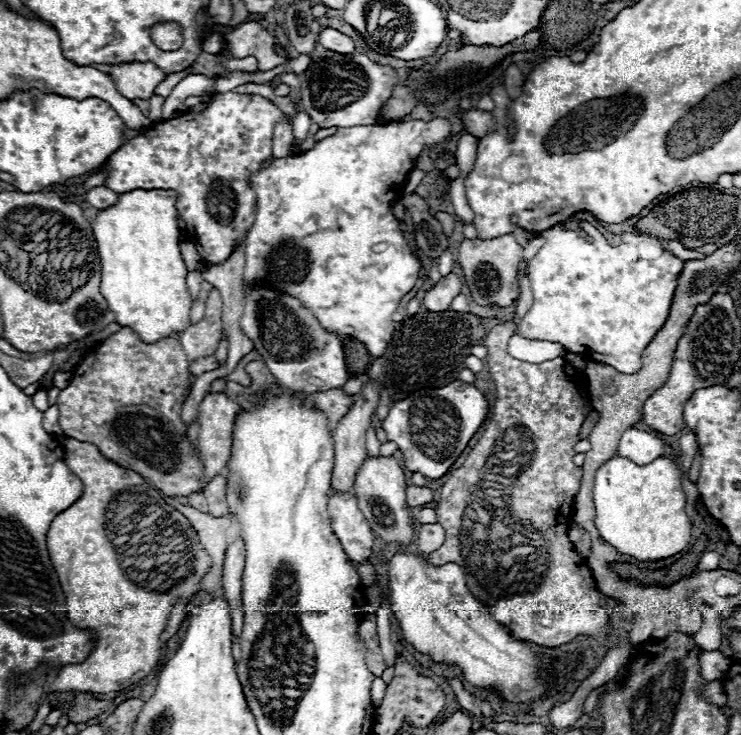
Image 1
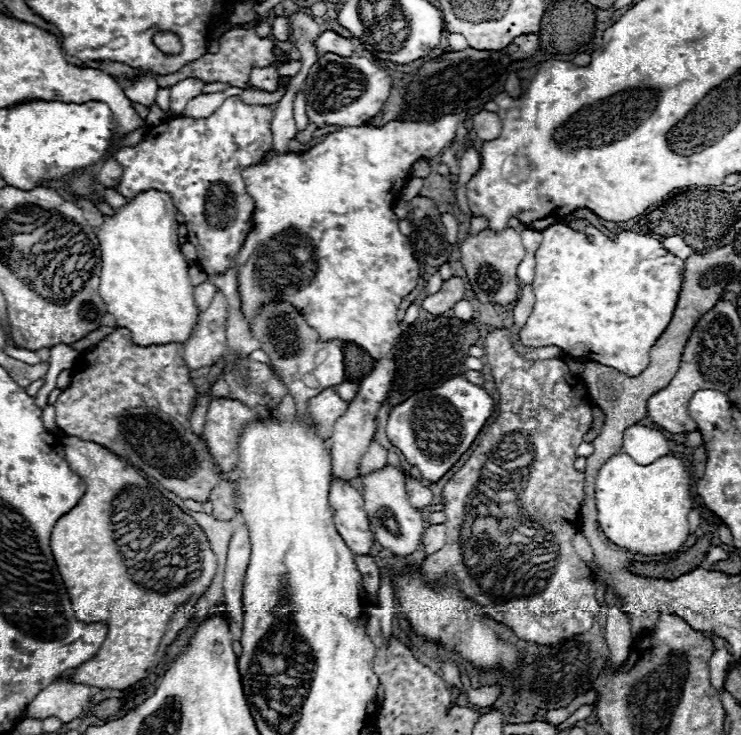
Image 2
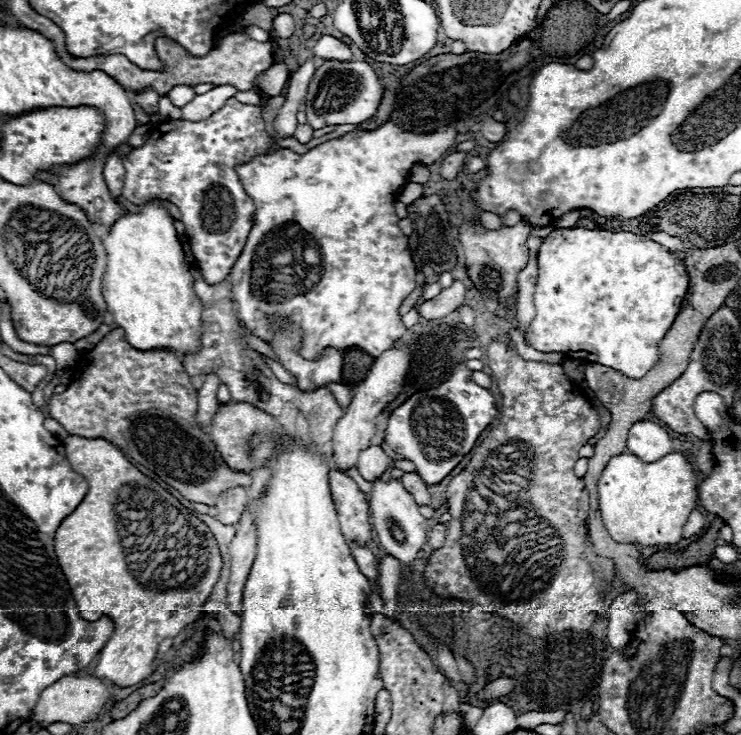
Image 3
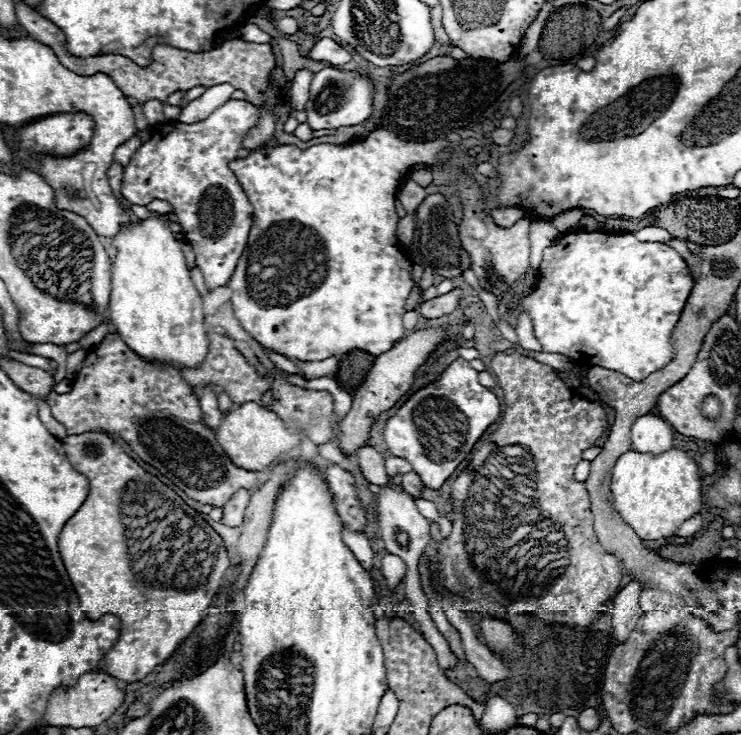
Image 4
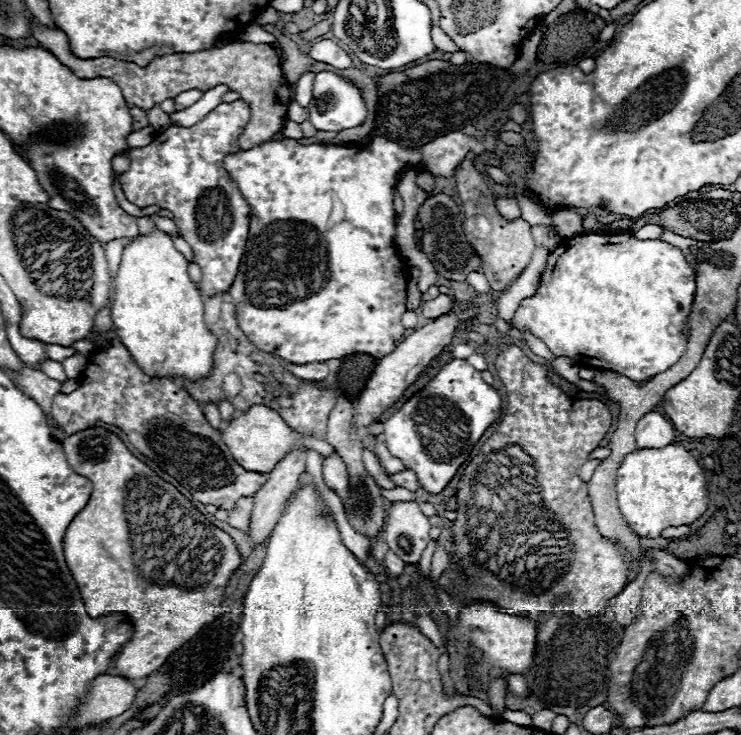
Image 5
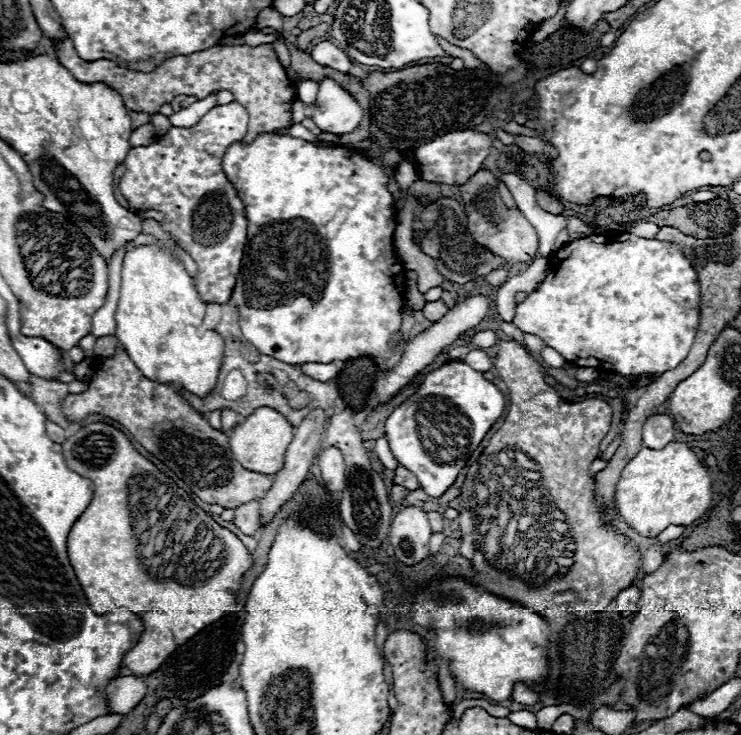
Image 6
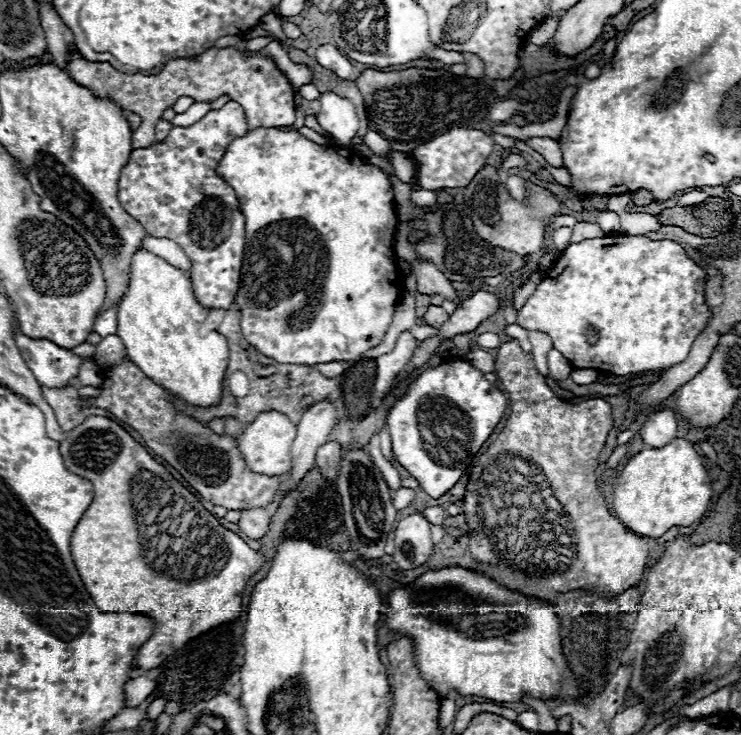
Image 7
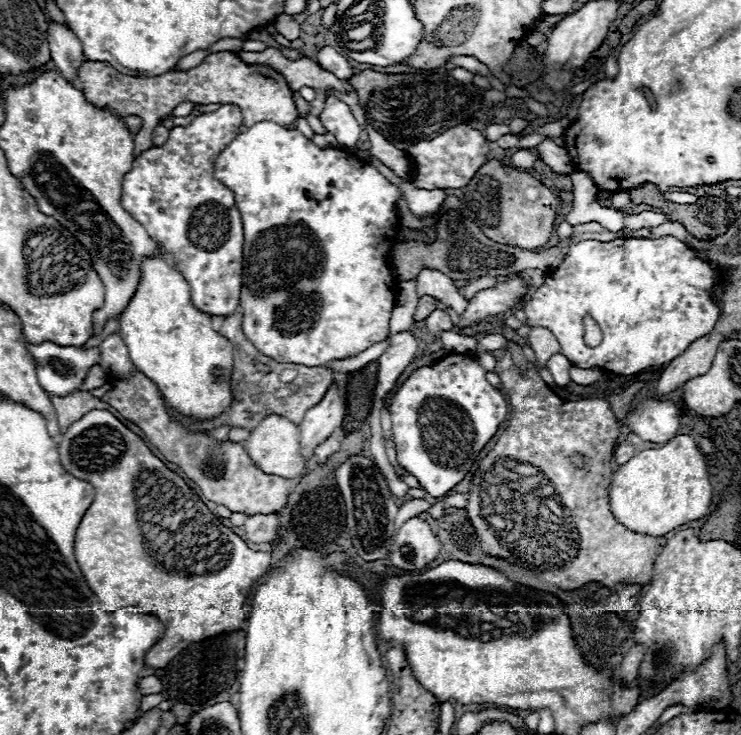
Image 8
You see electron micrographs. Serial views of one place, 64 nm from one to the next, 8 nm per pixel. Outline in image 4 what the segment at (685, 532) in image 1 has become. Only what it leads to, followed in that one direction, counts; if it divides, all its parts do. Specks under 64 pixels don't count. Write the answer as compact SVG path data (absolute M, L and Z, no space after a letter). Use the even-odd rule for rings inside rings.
M670 448L658 456L626 452L618 458L610 490L614 494L614 508L624 522L642 540L660 540L674 536L674 530L702 510L702 478L698 464L678 448Z

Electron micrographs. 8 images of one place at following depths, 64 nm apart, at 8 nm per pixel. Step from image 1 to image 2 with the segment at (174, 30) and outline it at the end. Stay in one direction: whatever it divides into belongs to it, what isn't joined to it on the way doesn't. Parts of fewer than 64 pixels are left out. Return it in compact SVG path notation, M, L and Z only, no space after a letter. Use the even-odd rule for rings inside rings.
M158 32L154 36L154 44L166 56L174 56L174 54L182 52L182 44L180 44L180 40L172 32Z

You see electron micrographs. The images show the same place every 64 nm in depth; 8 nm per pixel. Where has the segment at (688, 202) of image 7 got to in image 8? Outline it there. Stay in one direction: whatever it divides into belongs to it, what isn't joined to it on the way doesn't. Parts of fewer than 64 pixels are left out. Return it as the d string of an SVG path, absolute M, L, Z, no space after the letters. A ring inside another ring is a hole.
M666 190L662 196L668 202L696 202L698 200L694 194L688 194L688 192L670 192L670 190Z

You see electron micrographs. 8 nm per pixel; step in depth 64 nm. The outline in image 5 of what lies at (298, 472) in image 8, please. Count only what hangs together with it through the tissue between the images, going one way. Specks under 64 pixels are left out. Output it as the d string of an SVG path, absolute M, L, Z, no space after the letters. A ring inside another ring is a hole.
M260 404L252 406L248 412L226 424L226 428L222 430L222 438L240 466L252 472L272 472L274 466L286 456L286 452L292 450L298 440L298 434L282 420L276 410Z

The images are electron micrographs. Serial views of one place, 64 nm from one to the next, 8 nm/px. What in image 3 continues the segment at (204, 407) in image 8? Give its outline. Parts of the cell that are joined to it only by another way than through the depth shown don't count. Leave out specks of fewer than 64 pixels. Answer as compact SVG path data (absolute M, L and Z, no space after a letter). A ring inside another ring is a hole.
M150 200L148 204L140 206L140 214L126 214L112 226L112 230L102 238L106 254L108 254L108 266L104 282L104 298L108 304L108 312L114 316L114 324L124 330L126 342L134 346L136 350L172 350L178 356L198 352L202 342L202 302L196 296L192 284L192 274L184 258L182 244L178 240L174 220L170 212L158 204L156 200Z

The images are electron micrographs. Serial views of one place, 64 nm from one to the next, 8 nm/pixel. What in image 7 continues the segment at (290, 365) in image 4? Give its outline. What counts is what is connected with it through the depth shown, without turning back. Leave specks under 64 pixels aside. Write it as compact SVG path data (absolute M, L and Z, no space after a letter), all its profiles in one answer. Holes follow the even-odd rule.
M334 361L328 362L328 364L318 364L316 368L324 374L324 376L328 376L328 378L332 378L332 376L338 376L338 374L342 374L346 368L350 368L354 362L350 361Z

